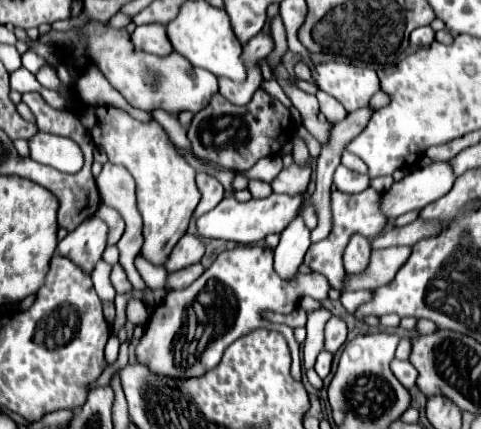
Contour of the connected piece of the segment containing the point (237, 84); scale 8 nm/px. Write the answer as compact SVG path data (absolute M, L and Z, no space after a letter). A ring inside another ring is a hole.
M253 65L247 69L245 81L231 81L227 77L219 77L219 91L225 99L229 99L233 105L247 105L253 97L253 93L261 87L263 75L259 65Z

